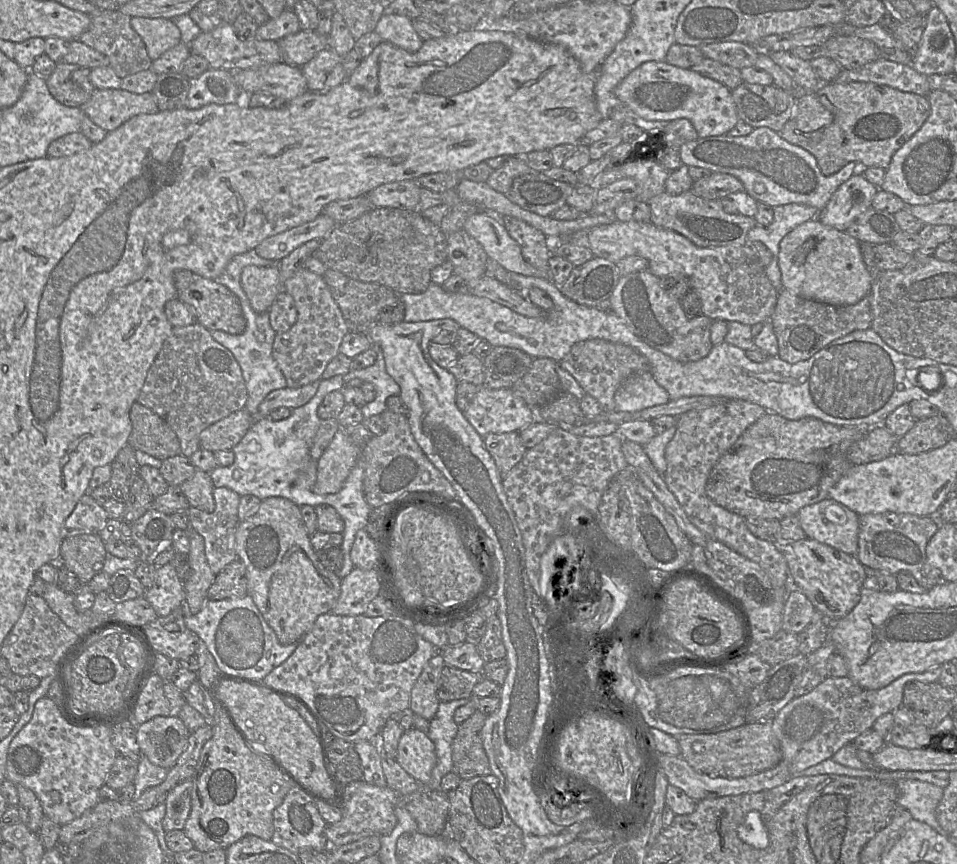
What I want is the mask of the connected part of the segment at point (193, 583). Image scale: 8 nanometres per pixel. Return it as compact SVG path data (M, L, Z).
M189 527L190 550L188 560L189 575L183 583L185 591L185 609L188 615L197 614L207 601L207 592L212 585L215 574L211 571L204 549L203 538Z

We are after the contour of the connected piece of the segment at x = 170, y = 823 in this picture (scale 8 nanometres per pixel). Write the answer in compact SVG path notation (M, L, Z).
M193 778L187 779L175 786L165 799L165 816L162 826L165 832L184 830L191 810Z

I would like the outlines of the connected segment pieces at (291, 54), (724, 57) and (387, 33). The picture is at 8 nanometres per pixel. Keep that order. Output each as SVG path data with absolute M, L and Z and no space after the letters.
M302 30L287 35L277 41L281 62L301 67L308 63L318 52L329 47L328 36L314 31Z
M719 42L698 46L704 56L722 64L742 69L753 67L758 52L752 46L742 42Z
M383 14L375 27L375 32L382 41L390 42L408 52L418 51L423 44L423 40L413 28L412 20L407 16Z

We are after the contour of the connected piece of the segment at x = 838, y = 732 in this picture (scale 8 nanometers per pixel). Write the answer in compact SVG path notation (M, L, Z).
M940 666L921 673L907 673L877 690L864 689L848 676L825 678L811 692L791 700L772 720L781 760L786 762L792 776L798 776L807 768L832 758L843 746L853 743L858 736L871 729L880 716L902 707L907 683L938 682L940 674Z

